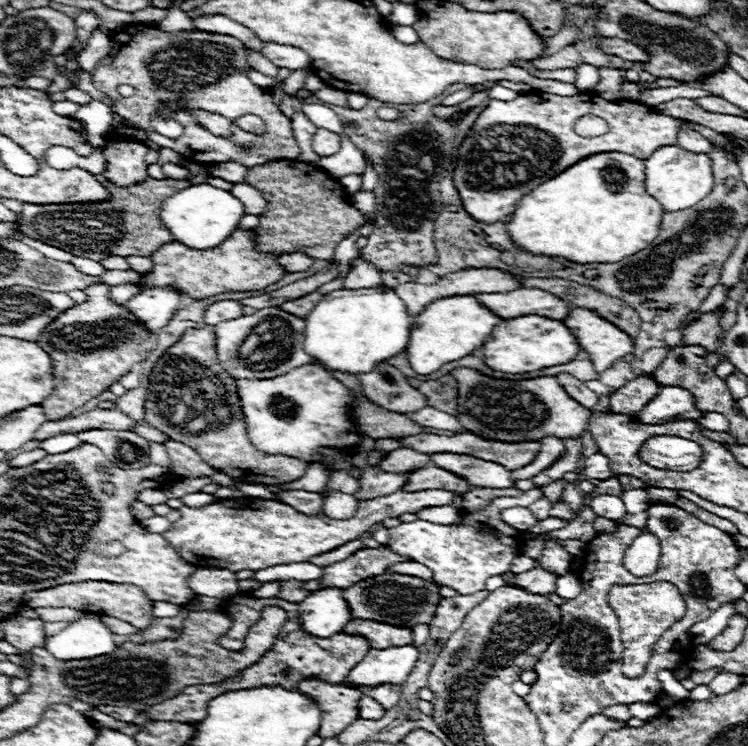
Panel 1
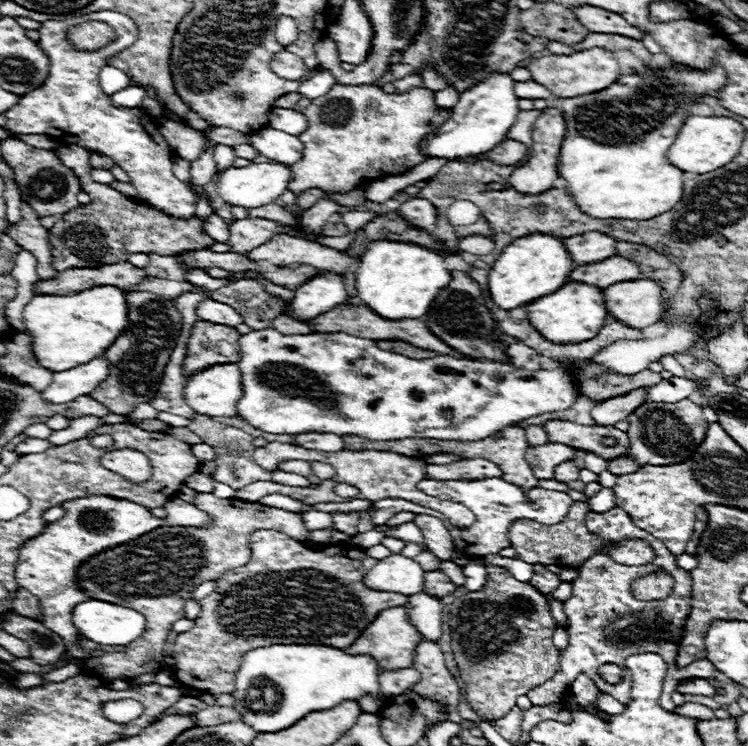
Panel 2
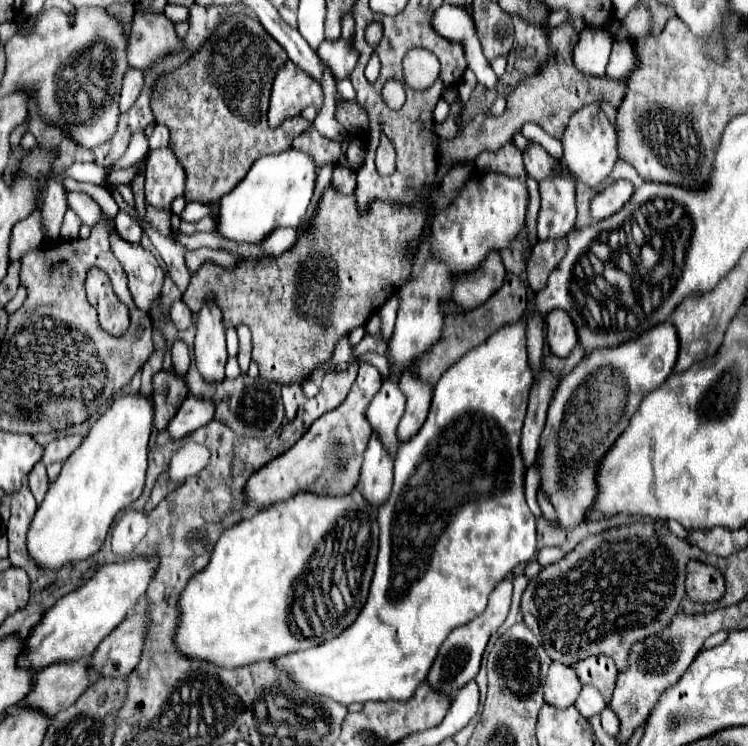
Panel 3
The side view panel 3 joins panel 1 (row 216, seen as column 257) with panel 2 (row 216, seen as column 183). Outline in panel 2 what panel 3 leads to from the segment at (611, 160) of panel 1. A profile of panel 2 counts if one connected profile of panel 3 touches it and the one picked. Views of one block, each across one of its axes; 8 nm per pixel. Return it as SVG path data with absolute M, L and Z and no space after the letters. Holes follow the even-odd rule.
M718 62L710 70L674 64L668 70L648 68L648 72L652 74L624 74L602 92L564 98L562 114L566 120L566 138L558 156L558 172L568 182L566 188L582 212L594 218L646 220L672 210L684 194L684 172L672 166L666 154L688 116L686 106L696 102L700 96L716 96L726 86L726 72Z

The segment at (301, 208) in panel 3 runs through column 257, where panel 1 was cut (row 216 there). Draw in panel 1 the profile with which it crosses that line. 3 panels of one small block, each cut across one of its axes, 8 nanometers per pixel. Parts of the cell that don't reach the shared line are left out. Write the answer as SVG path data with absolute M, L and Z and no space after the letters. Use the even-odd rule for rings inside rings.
M196 184L176 192L160 210L160 218L172 232L174 240L198 250L222 244L238 228L238 222L244 214L244 206L238 198L234 198L228 190L220 190L210 184Z

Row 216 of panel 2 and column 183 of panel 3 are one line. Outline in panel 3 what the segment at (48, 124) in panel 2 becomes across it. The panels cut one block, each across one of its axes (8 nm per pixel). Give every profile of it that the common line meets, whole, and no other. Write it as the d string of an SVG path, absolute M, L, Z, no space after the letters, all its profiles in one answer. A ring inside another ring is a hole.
M158 148L148 154L146 166L146 202L170 210L170 202L184 192L184 170L170 148Z

